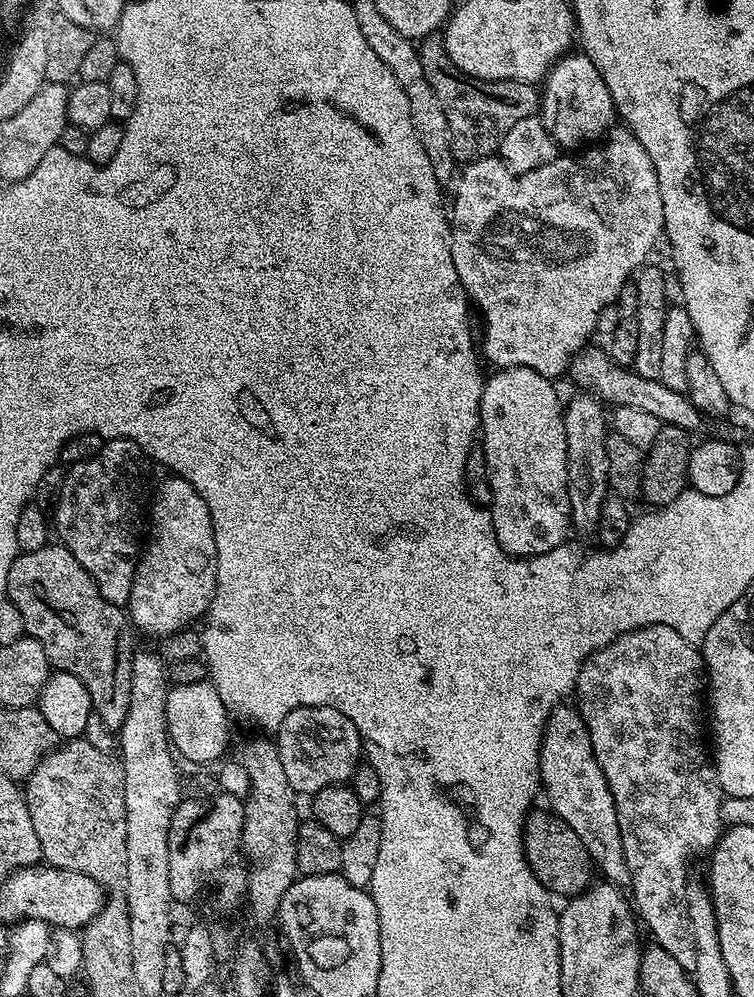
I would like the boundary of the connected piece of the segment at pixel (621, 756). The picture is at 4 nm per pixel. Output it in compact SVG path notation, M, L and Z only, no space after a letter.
M651 624L638 630L630 630L588 657L588 661L584 663L578 674L574 696L575 699L580 699L578 711L590 734L590 742L594 746L594 758L598 758L598 766L602 766L602 774L606 774L610 794L614 794L614 806L618 814L618 830L622 834L622 851L626 853L626 866L630 866L630 878L632 879L630 896L634 901L635 911L638 913L643 927L645 924L652 931L652 940L666 950L678 962L678 966L692 970L695 966L695 940L691 936L686 907L686 897L690 887L688 863L691 862L692 856L698 855L699 852L711 853L720 840L722 835L720 811L726 799L726 793L718 782L718 774L713 757L710 755L709 745L708 748L704 745L704 736L706 740L706 669L701 649L697 645L691 644L686 638L682 638L682 634L678 634L678 630L674 630L670 626Z

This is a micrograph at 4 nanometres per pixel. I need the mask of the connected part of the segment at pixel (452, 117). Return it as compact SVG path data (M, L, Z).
M439 35L425 36L419 41L418 51L422 70L426 70L426 78L442 106L446 110L446 123L450 126L450 146L457 161L471 162L481 160L483 156L491 156L497 151L506 138L506 133L522 118L530 118L538 112L538 92L533 85L523 84L517 80L475 80L467 76L454 62L450 62L450 54L446 54L446 46Z

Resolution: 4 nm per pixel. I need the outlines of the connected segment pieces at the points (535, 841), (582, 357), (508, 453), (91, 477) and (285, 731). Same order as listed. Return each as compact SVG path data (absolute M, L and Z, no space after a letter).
M529 811L524 822L524 856L533 874L549 893L556 895L557 892L563 898L581 896L594 883L594 865L582 838L578 838L578 834L574 834L574 830L570 830L570 826L551 811L536 811Z
M588 346L577 352L568 366L567 375L572 376L573 382L580 387L577 389L595 394L608 406L634 406L634 410L646 410L646 414L654 414L654 418L658 418L661 425L678 426L687 432L694 432L704 423L699 409L685 393L670 390L670 386L666 386L660 379L642 378L632 368L615 364L603 347L592 347Z
M502 368L484 382L480 403L480 431L488 481L492 491L490 511L498 542L513 558L541 556L569 539L570 498L566 474L565 405L549 377L529 368Z
M110 440L105 442L102 450L98 450L98 454L94 454L94 458L90 458L84 464L74 464L67 469L64 477L64 485L60 488L58 495L55 497L56 503L56 520L54 516L54 528L60 531L58 536L59 543L70 550L70 554L74 554L74 558L78 558L78 562L90 574L90 578L94 578L94 582L98 586L98 590L102 594L102 598L106 598L106 602L127 605L130 598L130 590L134 586L134 574L136 573L136 562L142 551L142 533L146 528L146 509L150 504L150 484L148 488L148 467L150 461L145 456L144 451L137 446L133 440Z
M326 706L290 710L275 728L274 741L290 786L297 794L315 794L324 788L347 785L362 763L360 731L346 714Z

